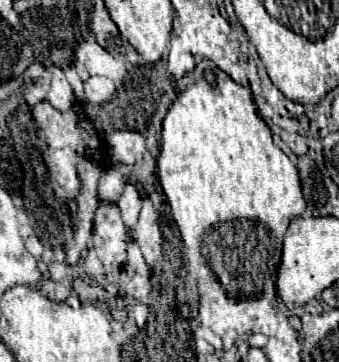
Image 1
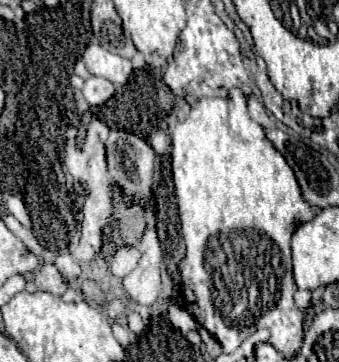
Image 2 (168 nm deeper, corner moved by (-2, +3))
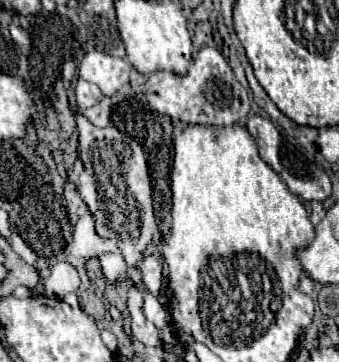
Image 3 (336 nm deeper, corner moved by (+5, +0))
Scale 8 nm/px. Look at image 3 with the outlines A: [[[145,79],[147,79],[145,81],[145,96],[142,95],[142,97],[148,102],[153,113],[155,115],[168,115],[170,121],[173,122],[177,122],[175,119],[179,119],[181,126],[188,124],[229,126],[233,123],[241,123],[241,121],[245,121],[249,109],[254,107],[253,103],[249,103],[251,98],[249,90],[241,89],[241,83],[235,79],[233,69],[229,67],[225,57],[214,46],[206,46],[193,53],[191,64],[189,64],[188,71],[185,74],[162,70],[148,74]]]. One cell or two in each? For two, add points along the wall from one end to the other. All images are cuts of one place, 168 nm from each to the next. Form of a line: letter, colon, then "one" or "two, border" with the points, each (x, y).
A: one

